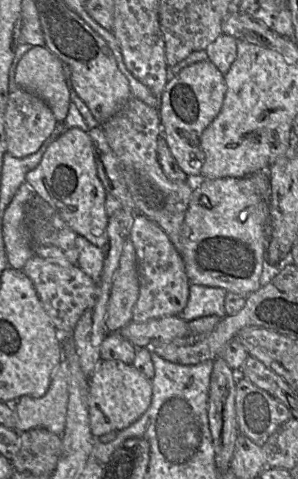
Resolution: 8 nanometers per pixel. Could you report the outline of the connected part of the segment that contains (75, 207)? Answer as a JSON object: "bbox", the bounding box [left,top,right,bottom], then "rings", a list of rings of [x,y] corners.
{"bbox":[26,127,109,248],"rings":[[[78,127],[68,128],[46,150],[39,165],[26,175],[26,183],[48,204],[50,204],[63,221],[78,235],[85,237],[97,247],[104,248],[107,242],[107,224],[109,216],[105,209],[105,190],[98,177],[93,155],[93,145],[89,134]]]}

